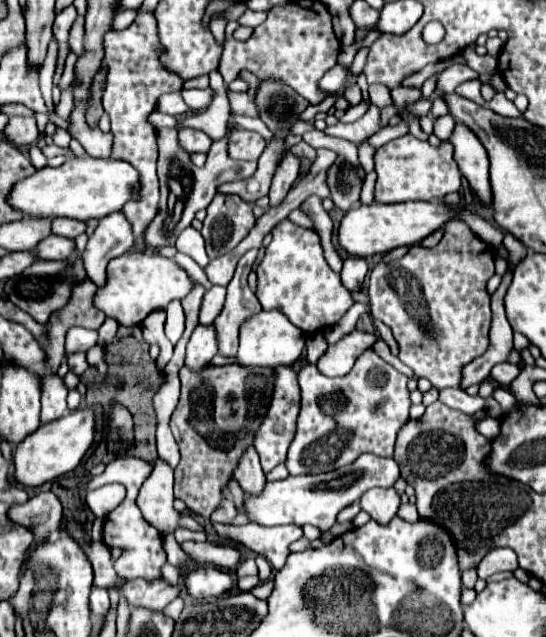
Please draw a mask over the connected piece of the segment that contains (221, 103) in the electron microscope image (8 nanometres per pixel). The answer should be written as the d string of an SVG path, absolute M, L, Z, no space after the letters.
M211 70L209 80L211 80L209 86L215 90L215 98L213 98L211 106L197 114L183 118L183 121L180 121L177 126L177 130L184 127L197 128L197 130L203 130L215 142L221 136L225 136L225 126L231 118L231 106L229 106L227 94L225 94L227 86L225 86L219 70Z

